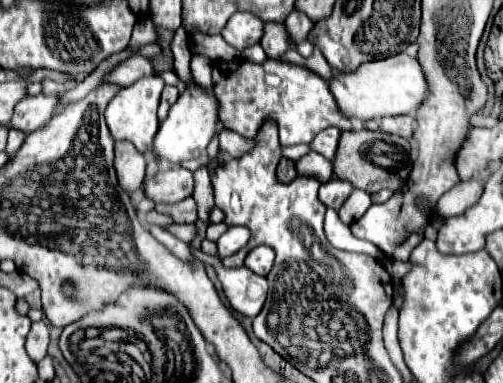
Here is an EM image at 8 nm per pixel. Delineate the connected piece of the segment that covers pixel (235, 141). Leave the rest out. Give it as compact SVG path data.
M222 129L219 134L219 148L227 151L233 158L238 158L255 146L255 140L243 138L236 132Z

